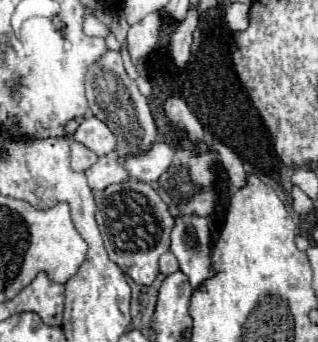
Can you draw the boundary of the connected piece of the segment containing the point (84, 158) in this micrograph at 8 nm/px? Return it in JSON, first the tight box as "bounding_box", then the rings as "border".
{"bounding_box":[71,141,97,171],"border":[[[71,141],[71,169],[85,171],[97,161],[97,155],[91,153],[85,145],[79,145],[77,141]]]}

